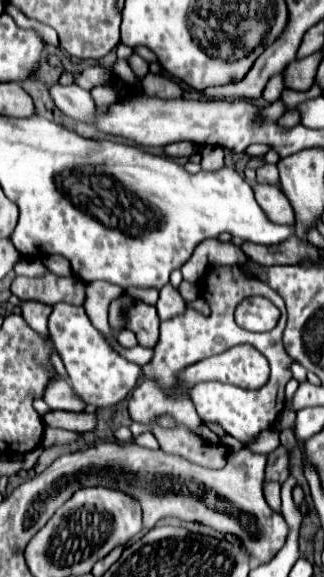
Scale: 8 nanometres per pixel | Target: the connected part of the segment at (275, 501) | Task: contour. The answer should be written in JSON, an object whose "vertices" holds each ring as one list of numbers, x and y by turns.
{"vertices":[[271,482,269,486,263,486,263,492,265,492,265,498,267,498,267,504,273,506,275,510,279,510,279,506,281,506,279,490,281,490,281,486,279,486,277,482]]}

